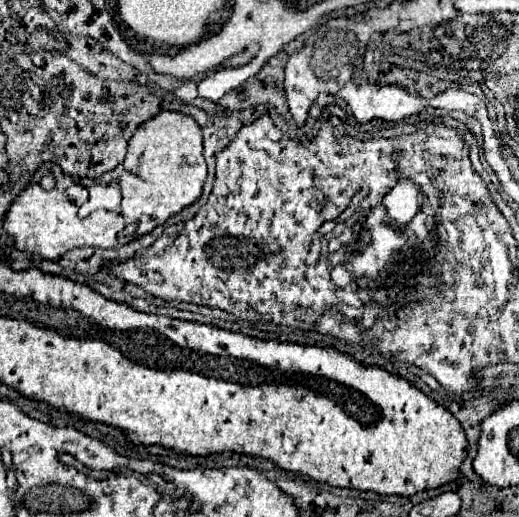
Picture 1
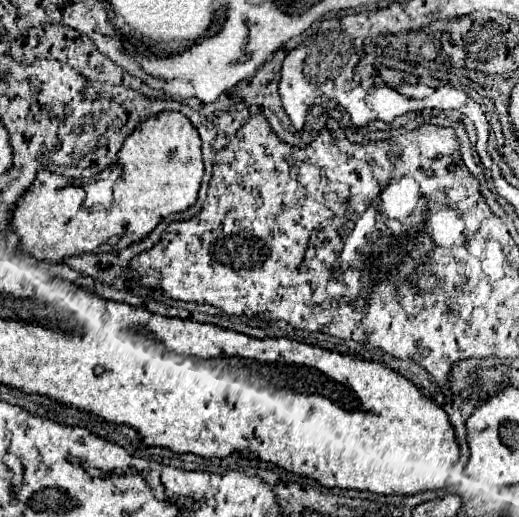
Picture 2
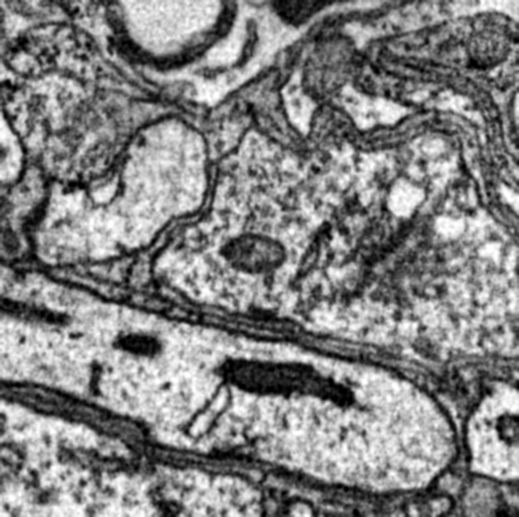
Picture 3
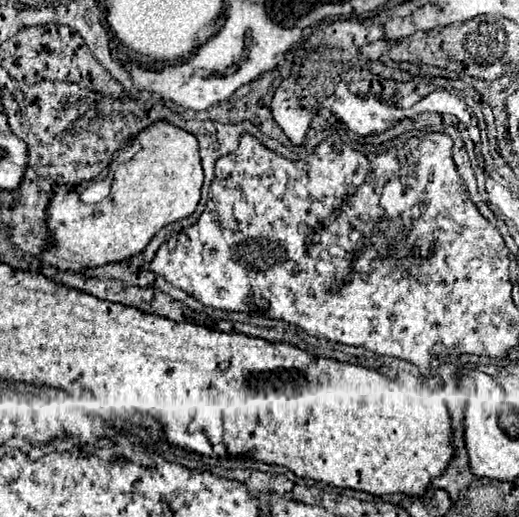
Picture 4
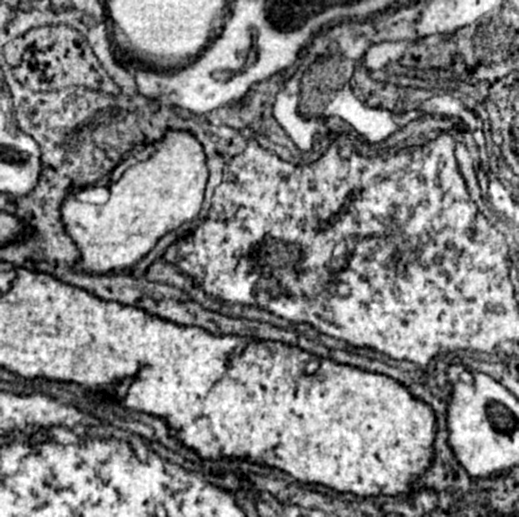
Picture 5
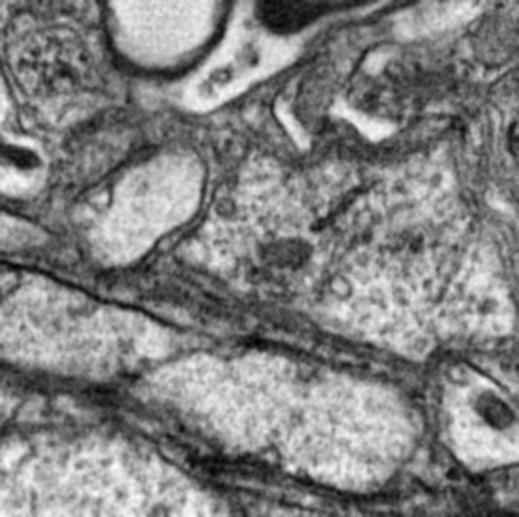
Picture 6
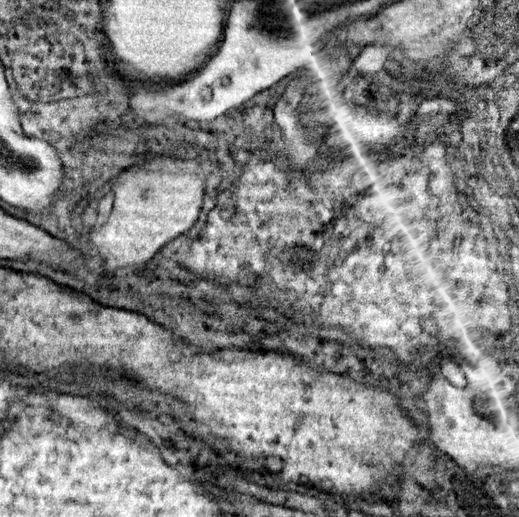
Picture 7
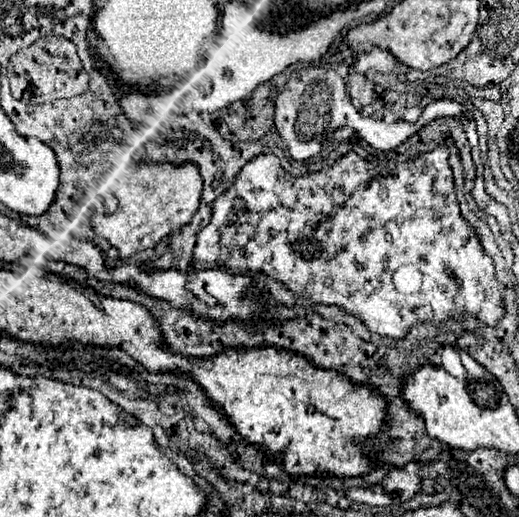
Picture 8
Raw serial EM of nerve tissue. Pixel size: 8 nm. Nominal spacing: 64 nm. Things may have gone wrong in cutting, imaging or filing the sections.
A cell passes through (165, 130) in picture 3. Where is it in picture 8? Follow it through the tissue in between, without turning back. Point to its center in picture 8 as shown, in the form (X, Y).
(161, 197)

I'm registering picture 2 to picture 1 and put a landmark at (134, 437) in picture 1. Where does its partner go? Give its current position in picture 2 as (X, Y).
(138, 439)

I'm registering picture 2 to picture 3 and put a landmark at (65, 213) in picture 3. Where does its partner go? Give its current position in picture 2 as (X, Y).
(61, 211)

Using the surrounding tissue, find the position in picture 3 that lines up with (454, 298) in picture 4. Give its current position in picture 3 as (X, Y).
(459, 298)

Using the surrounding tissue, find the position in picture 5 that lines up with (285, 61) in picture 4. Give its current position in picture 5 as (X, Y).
(290, 61)

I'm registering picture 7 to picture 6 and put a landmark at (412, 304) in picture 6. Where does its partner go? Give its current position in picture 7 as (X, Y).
(414, 309)

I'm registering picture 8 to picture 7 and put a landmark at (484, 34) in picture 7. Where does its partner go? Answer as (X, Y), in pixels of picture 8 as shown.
(490, 34)

